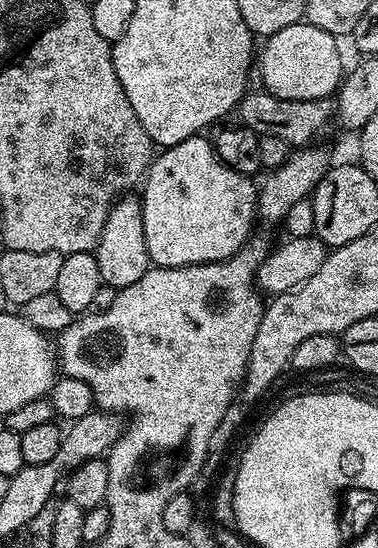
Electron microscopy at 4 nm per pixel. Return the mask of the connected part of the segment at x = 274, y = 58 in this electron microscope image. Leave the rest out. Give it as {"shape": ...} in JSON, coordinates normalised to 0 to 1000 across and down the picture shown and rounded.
{"shape":[[[791,40],[772,47],[751,47],[730,62],[701,68],[688,88],[688,122],[693,126],[693,159],[717,168],[730,179],[765,182],[860,182],[892,170],[894,155],[905,150],[910,122],[905,124],[905,95],[894,89],[897,68],[868,62],[836,47]]]}

